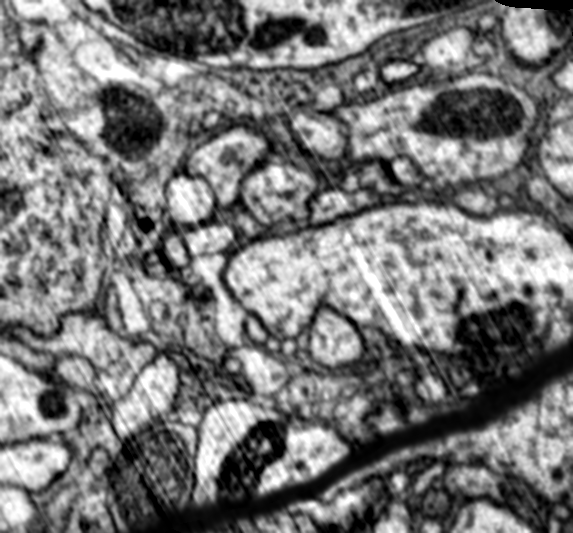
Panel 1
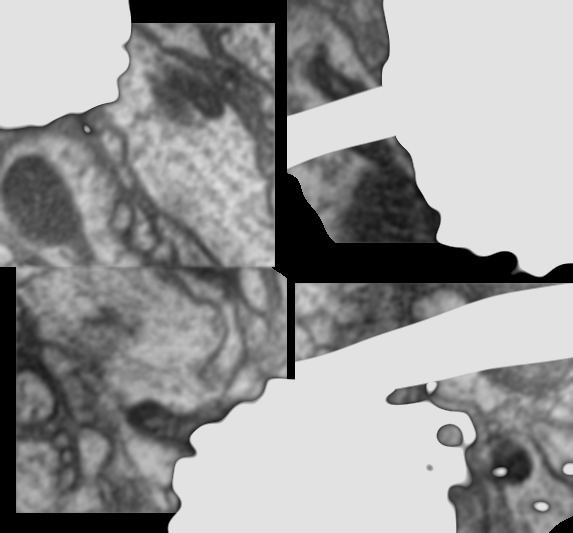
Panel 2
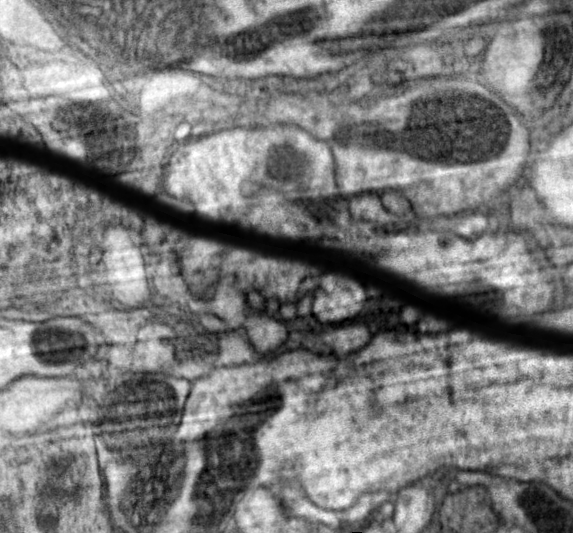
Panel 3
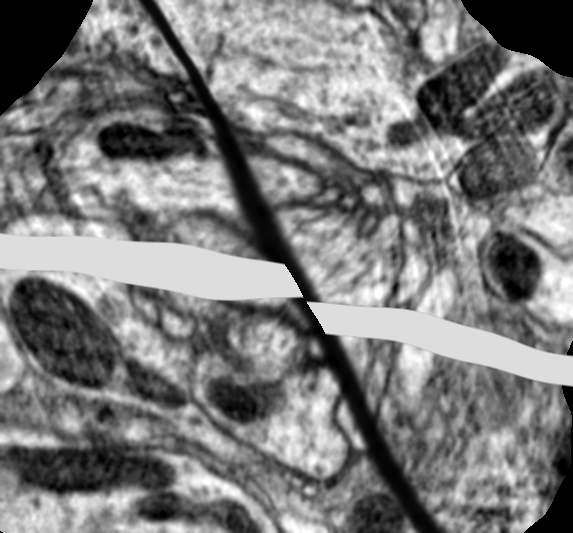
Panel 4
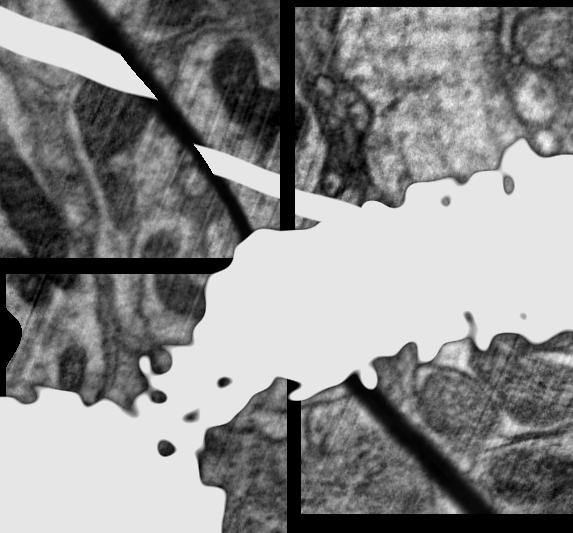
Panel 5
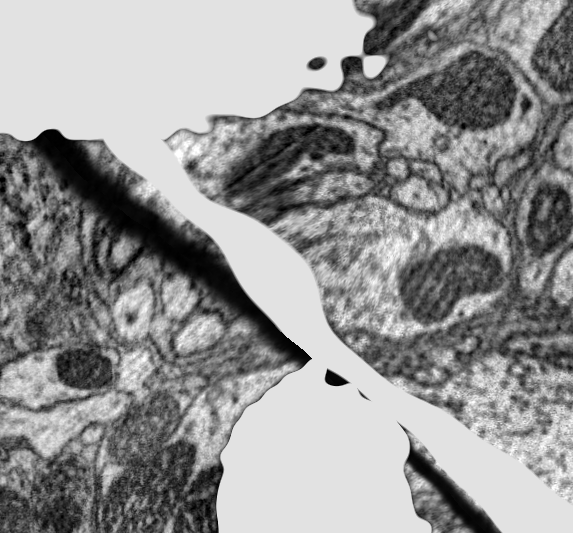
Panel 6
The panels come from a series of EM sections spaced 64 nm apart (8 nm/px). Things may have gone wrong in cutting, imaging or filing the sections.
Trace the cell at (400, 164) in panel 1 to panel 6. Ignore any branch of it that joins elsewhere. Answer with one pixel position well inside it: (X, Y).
(428, 170)

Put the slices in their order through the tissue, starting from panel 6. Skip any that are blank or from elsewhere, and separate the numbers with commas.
6, 5, 4, 3, 2, 1

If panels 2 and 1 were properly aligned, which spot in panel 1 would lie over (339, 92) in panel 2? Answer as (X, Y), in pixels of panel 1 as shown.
(276, 30)

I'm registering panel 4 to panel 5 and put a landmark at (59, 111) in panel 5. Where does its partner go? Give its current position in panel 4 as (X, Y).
(43, 389)

